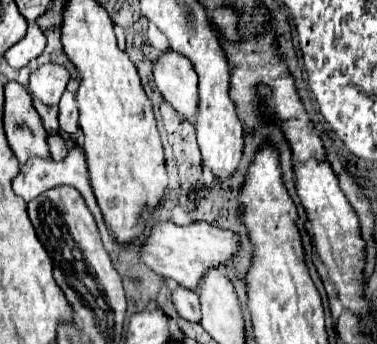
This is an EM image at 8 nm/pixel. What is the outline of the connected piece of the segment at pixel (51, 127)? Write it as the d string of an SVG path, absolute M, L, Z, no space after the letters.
M38 99L33 100L33 107L39 114L46 130L49 134L56 135L59 133L59 125L57 121L57 105L46 105Z

